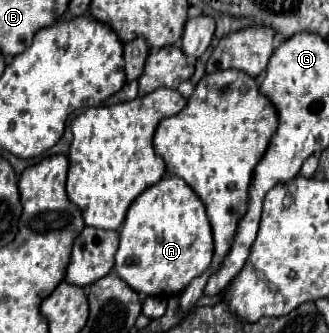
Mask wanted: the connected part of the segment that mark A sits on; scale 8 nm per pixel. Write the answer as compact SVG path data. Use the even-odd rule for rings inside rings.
M164 176L132 202L120 228L114 270L140 298L170 298L208 270L212 254L214 242L204 204L184 180L178 176Z

